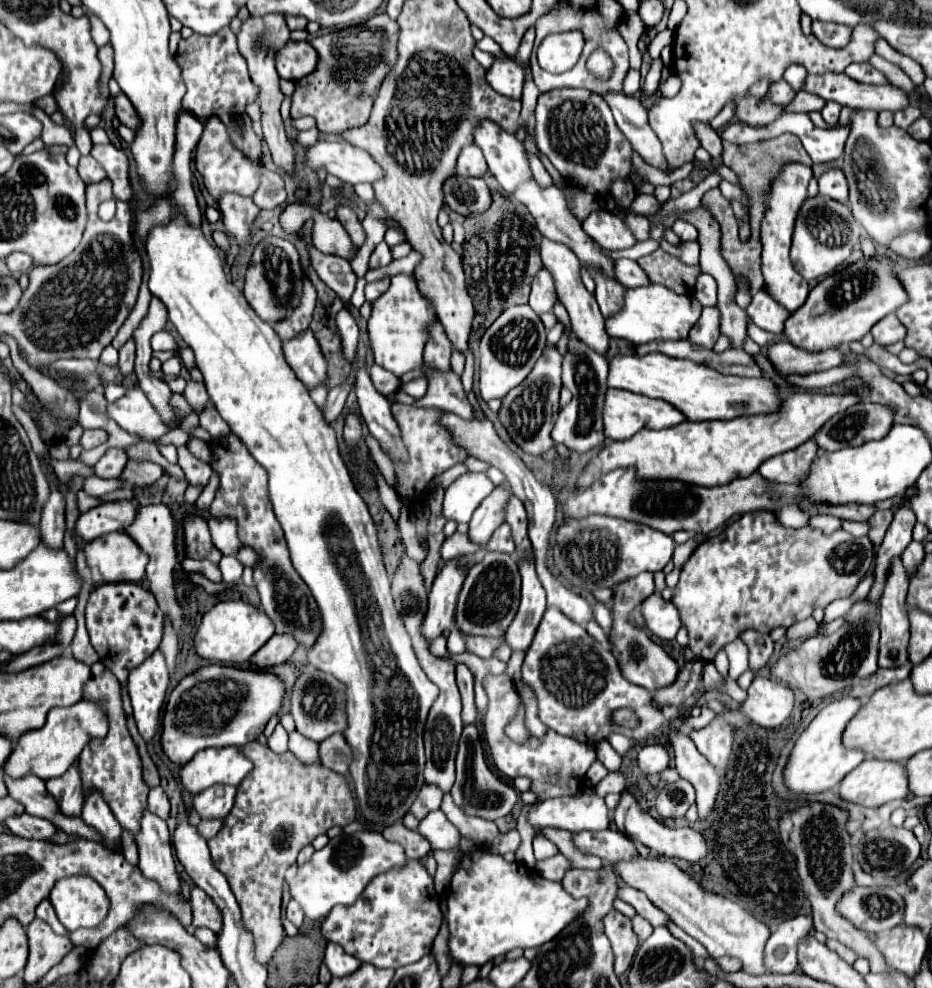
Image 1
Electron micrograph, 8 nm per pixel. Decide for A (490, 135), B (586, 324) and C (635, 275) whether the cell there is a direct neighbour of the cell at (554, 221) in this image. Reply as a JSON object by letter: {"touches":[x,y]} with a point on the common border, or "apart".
{"A":{"touches":[519,183]},"B":{"touches":[564,245]},"C":{"touches":[613,269]}}

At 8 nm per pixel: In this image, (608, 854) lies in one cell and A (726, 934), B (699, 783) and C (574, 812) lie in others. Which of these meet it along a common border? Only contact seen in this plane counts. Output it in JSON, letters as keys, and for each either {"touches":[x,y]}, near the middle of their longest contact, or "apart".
{"A":{"touches":[625,859]},"B":"apart","C":{"touches":[591,829]}}

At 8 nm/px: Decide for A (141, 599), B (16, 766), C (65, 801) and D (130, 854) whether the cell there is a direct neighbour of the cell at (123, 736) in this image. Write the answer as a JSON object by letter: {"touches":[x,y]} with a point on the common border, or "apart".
{"A":{"touches":[110,671]},"B":{"touches":[107,725]},"C":{"touches":[80,780]},"D":{"touches":[128,831]}}

